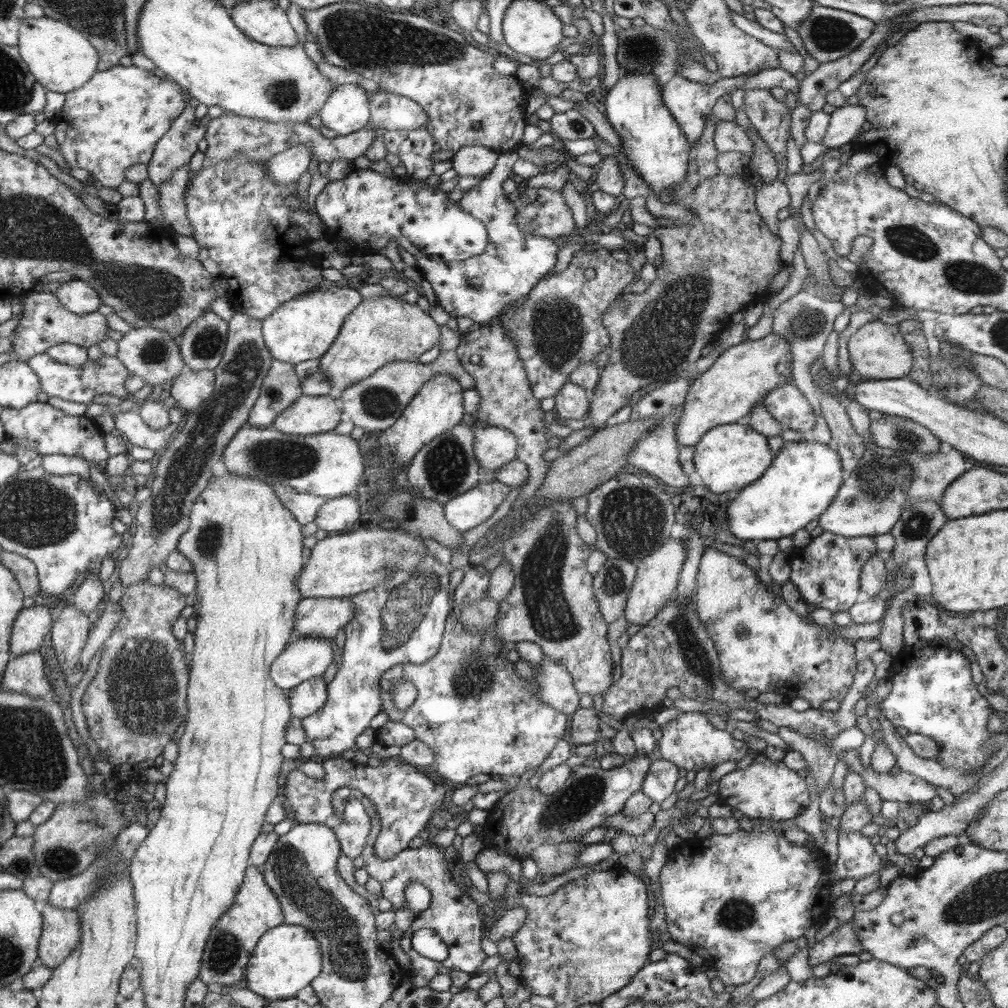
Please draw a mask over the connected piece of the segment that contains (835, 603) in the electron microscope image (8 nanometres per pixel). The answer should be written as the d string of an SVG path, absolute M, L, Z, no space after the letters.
M823 532L814 537L808 546L795 547L790 553L791 573L789 581L800 591L806 606L812 604L832 612L850 611L858 598L858 576L864 562L881 555L875 536L845 537Z

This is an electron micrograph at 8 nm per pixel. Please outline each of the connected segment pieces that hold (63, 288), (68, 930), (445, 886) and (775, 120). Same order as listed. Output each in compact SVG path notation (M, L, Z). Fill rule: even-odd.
M76 278L54 286L53 291L62 306L77 315L96 312L103 303L96 288L87 281Z
M48 904L42 910L44 928L38 941L38 960L54 970L83 940L83 922L75 910L55 908Z
M338 788L332 794L332 806L334 811L344 817L344 798L357 798L365 807L370 818L370 835L368 842L363 847L362 861L364 868L371 878L378 880L383 887L381 895L388 899L394 911L404 909L406 904L406 889L409 883L413 881L420 882L431 892L430 907L418 915L415 922L412 922L410 928L403 932L399 938L402 950L408 954L412 960L410 967L411 984L414 988L427 987L430 980L438 973L438 968L451 968L451 970L461 970L474 975L479 968L483 966L484 960L488 958L488 952L484 952L484 936L488 936L488 924L484 924L484 912L480 912L480 904L472 900L472 896L464 895L464 888L456 884L456 876L452 875L452 868L448 868L448 856L444 856L445 848L436 845L423 845L421 848L409 849L400 852L395 858L381 860L377 857L373 849L377 837L381 831L380 815L376 813L376 805L372 799L368 799L362 791L355 788ZM422 928L427 928L436 933L442 939L442 942L448 946L448 957L443 961L430 960L422 957L411 945L411 938L414 932Z
M746 89L744 112L766 144L770 145L779 168L786 166L787 140L792 110L766 89Z

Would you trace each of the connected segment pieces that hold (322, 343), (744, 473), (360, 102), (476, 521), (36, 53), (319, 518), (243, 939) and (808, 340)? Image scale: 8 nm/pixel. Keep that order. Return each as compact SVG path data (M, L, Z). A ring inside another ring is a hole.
M333 287L303 293L280 306L263 320L263 336L271 356L280 362L296 366L300 362L320 359L338 338L348 315L360 306L364 297L354 288Z
M739 422L712 428L699 444L694 446L693 462L696 472L702 478L702 484L708 486L710 492L728 492L734 495L735 490L739 491L756 482L768 470L774 458L768 438Z
M356 83L338 85L319 115L322 124L338 136L352 134L371 122L371 96Z
M502 482L478 483L443 505L446 520L458 532L472 530L488 520L506 500L512 488Z
M47 17L28 18L21 29L19 49L36 80L52 92L66 94L90 82L98 70L98 50L76 28Z
M352 496L326 499L318 510L315 522L329 534L346 533L361 516L360 504Z
M249 865L235 903L219 920L219 924L208 938L206 952L203 955L203 968L198 977L201 982L206 985L216 983L236 986L236 982L242 980L244 968L247 968L263 934L285 923L286 916L278 897L267 884L260 868Z
M801 290L778 305L778 308L772 312L772 332L778 334L778 336L784 336L791 344L792 353L794 353L792 365L794 384L808 400L816 416L816 425L813 428L814 441L824 445L829 445L830 440L832 440L832 434L828 423L821 416L821 403L815 397L815 382L812 378L810 366L821 358L826 339L834 333L834 320L844 312L844 306L842 301L828 301L827 299L816 297L812 292Z

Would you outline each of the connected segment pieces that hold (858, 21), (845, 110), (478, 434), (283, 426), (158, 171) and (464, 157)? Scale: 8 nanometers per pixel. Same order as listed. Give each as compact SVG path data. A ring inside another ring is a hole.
M816 4L812 7L811 15L796 30L803 42L801 48L812 55L819 63L842 59L862 46L870 38L872 20L857 16L855 13L845 12L844 9L828 8Z
M844 104L841 107L836 107L830 115L830 123L824 133L822 144L832 151L853 142L862 132L862 125L867 118L868 112L860 104Z
M471 426L474 434L474 456L480 467L497 474L503 466L518 458L519 438L504 428Z
M300 396L276 416L272 428L294 436L320 435L334 431L340 423L342 407L330 396Z
M188 104L183 114L171 124L170 130L162 139L147 165L148 178L156 188L162 181L170 179L173 171L188 164L198 151L198 142L204 138L206 128L202 119L194 115L195 108Z
M462 146L450 160L458 176L488 175L495 166L499 152L486 146Z

